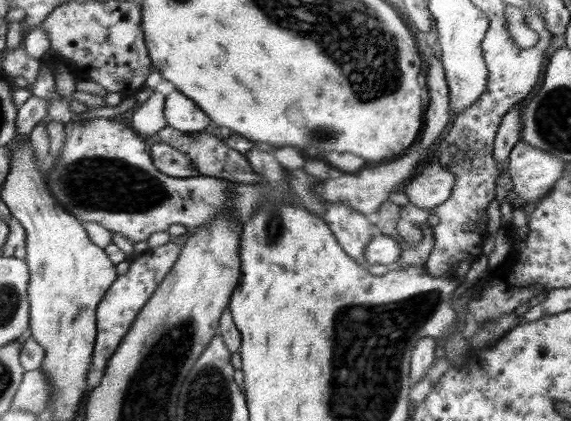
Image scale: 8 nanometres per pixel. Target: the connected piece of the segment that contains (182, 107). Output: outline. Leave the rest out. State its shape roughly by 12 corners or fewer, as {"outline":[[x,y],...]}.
{"outline":[[178,90],[165,97],[167,125],[184,133],[212,123]]}

